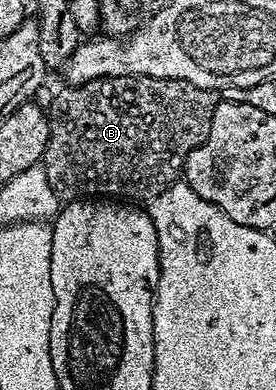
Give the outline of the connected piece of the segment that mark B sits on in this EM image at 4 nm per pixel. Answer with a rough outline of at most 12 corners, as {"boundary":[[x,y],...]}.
{"boundary":[[134,74],[47,106],[61,200],[148,203],[211,132],[214,91]]}

